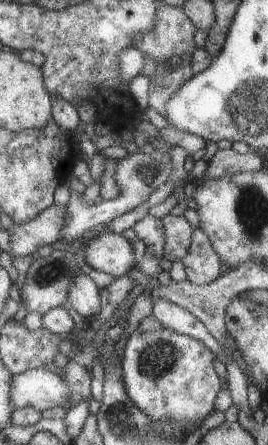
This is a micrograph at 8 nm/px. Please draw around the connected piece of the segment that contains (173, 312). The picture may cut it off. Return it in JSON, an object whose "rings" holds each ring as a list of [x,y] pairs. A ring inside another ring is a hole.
{"rings":[[[162,299],[157,300],[153,305],[153,315],[165,329],[201,340],[208,347],[213,347],[215,344],[215,338],[209,334],[203,322],[187,310]]]}

